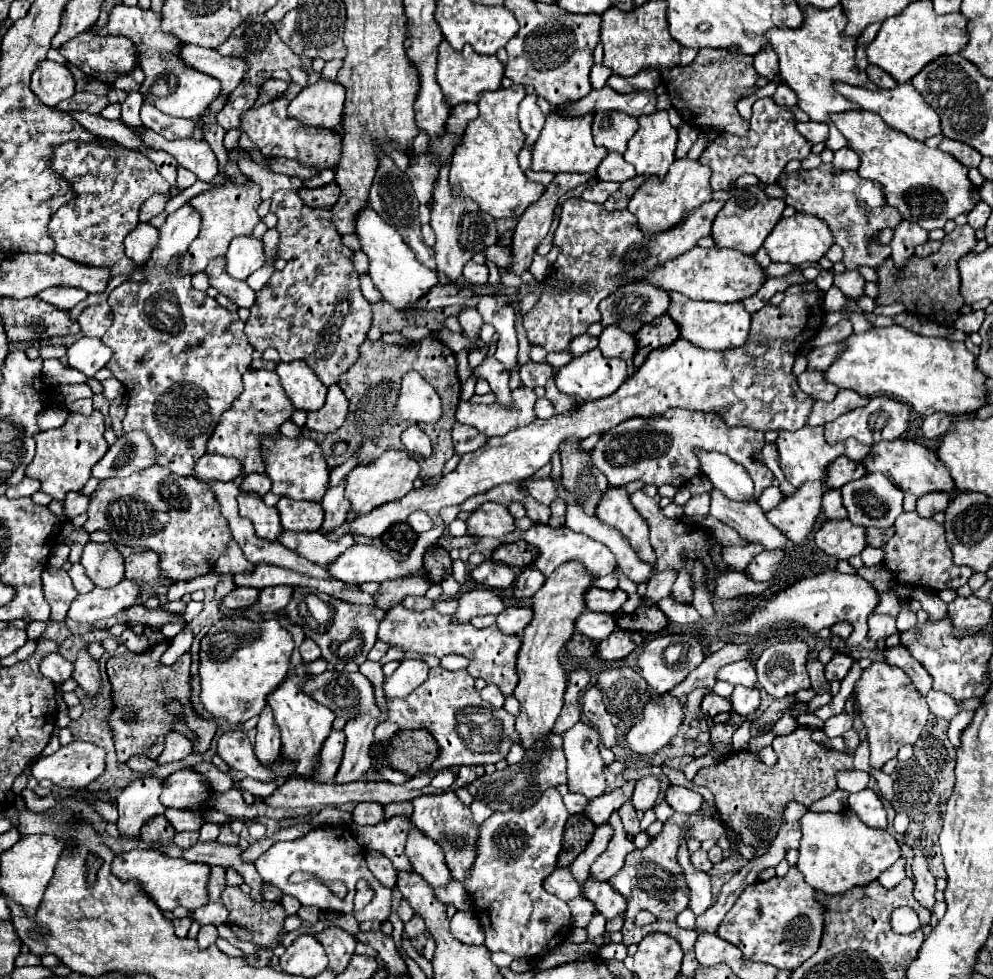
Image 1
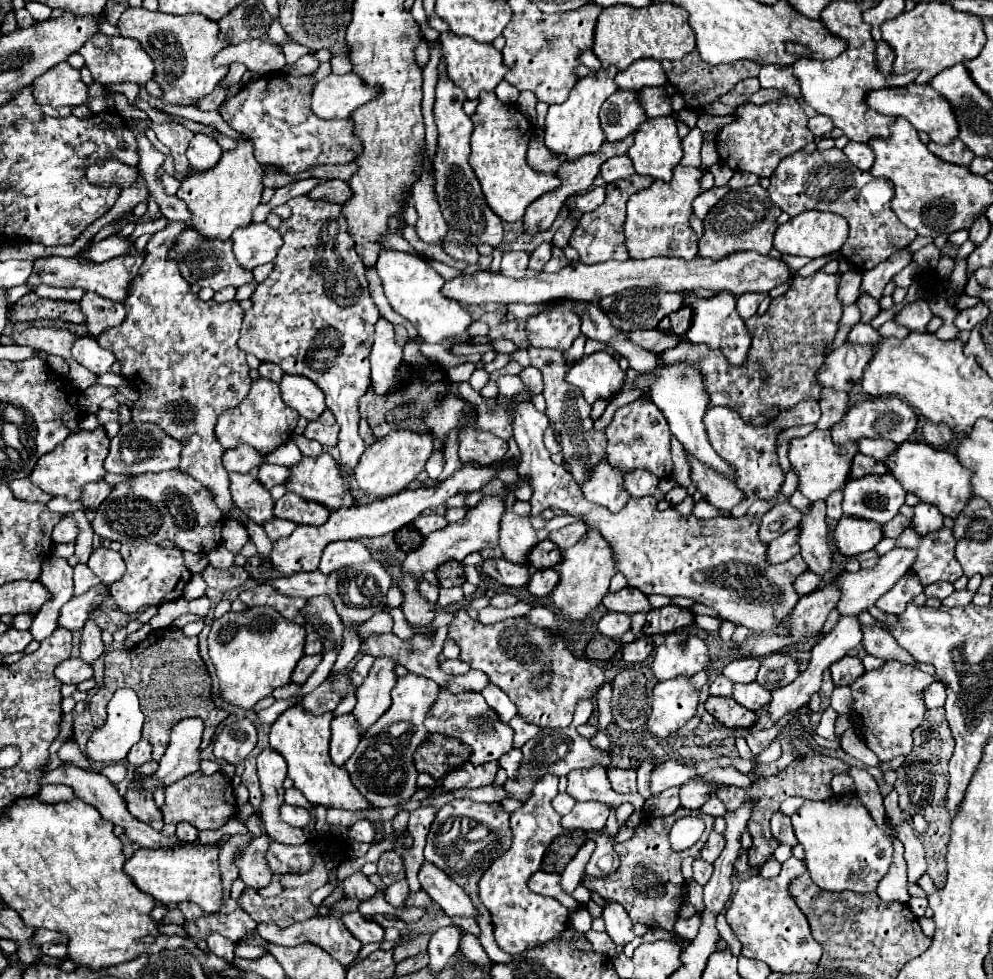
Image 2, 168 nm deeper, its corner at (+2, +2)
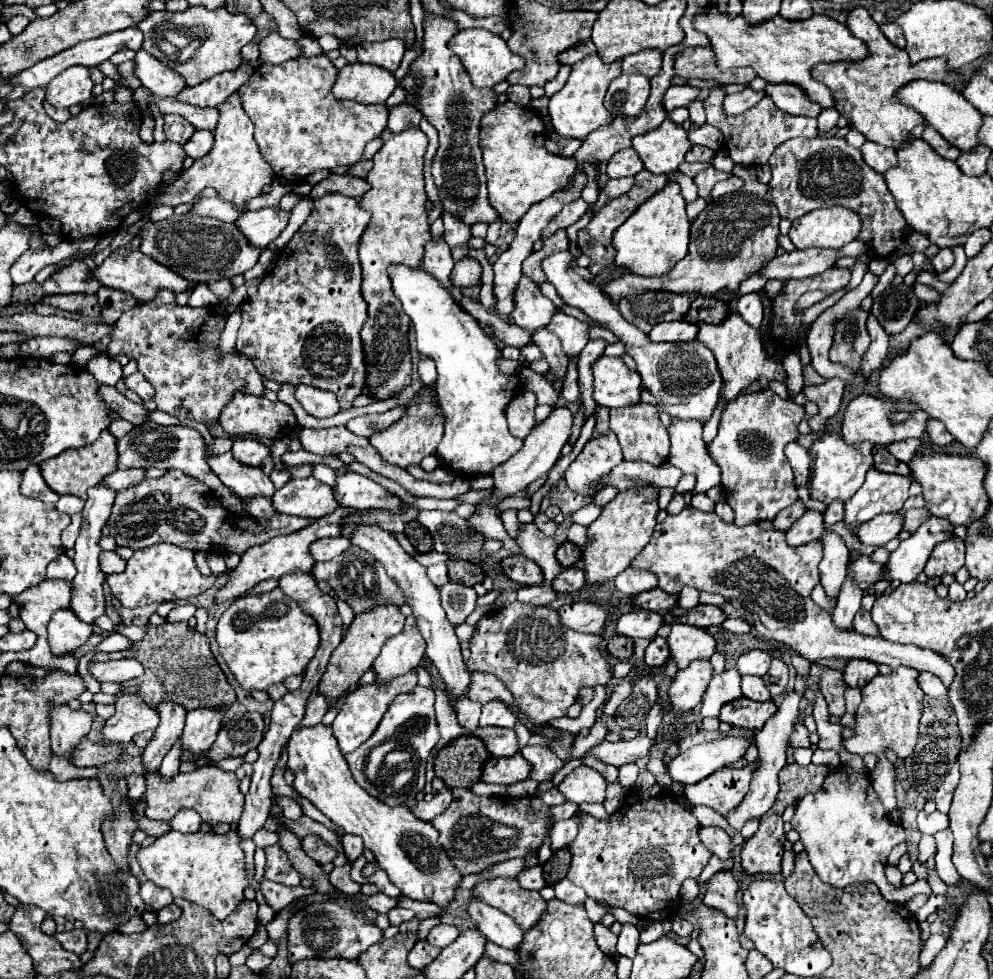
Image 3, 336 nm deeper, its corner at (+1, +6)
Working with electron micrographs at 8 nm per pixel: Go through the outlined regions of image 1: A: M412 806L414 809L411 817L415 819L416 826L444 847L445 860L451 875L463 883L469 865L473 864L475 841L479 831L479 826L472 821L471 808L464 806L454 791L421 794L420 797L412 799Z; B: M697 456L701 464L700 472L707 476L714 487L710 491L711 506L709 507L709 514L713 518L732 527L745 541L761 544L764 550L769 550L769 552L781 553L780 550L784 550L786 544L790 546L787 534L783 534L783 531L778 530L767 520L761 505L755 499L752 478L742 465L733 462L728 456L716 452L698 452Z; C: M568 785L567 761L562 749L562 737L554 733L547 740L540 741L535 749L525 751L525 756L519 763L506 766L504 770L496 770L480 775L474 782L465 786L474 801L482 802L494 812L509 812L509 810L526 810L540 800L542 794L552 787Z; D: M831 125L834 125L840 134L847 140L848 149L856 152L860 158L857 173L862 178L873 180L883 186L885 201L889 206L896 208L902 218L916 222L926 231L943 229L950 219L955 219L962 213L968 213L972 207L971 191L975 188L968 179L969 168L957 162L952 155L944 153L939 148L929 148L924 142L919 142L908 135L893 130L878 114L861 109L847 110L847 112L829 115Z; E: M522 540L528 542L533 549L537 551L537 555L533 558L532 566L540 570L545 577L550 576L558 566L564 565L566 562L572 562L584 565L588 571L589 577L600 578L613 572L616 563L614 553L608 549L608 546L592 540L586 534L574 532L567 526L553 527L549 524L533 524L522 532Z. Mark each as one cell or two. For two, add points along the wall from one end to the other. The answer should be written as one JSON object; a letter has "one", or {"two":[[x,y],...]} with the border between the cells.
{"A":"one","B":{"two":[[714,488],[719,489],[729,499],[740,502],[755,500]]},"C":"one","D":"one","E":"one"}

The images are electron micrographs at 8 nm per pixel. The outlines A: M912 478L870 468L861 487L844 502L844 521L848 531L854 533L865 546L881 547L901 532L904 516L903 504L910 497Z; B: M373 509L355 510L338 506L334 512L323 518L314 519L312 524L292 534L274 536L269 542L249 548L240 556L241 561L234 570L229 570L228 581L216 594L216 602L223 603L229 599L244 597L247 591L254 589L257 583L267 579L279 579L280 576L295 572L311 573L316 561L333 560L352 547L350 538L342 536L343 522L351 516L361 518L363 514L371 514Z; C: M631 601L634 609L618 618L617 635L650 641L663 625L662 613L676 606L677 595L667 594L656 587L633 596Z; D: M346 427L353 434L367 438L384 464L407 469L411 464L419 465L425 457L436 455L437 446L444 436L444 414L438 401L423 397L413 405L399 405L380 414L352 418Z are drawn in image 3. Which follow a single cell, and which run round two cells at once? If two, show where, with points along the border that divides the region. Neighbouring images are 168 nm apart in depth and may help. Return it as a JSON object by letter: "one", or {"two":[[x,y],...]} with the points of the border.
{"A":{"two":[[901,512],[879,513],[860,522],[853,529],[854,532]]},"B":{"two":[[341,536],[326,536],[317,539],[309,547],[311,556],[316,560]]},"C":{"two":[[634,608],[650,609],[661,613]]},"D":{"two":[[408,406],[400,418],[368,439]]}}

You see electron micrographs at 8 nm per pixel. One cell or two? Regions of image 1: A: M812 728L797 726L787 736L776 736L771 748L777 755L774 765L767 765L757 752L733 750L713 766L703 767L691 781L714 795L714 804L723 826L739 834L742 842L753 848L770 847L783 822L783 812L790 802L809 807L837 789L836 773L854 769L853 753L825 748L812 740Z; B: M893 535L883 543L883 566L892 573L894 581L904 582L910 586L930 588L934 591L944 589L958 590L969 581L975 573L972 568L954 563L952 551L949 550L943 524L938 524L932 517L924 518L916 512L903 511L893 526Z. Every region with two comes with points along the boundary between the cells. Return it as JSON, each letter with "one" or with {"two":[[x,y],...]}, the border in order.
{"A":"one","B":"one"}

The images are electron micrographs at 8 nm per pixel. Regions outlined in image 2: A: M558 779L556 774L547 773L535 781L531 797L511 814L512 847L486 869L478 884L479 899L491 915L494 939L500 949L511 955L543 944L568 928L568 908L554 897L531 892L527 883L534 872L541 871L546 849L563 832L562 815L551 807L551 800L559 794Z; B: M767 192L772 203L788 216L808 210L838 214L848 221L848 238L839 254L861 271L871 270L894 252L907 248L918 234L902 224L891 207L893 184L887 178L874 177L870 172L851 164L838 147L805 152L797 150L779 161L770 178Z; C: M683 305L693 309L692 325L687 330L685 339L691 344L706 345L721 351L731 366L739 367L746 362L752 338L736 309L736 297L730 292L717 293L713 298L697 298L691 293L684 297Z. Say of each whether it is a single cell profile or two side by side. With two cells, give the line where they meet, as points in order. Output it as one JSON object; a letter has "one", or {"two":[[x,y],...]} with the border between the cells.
{"A":"one","B":"one","C":"one"}

